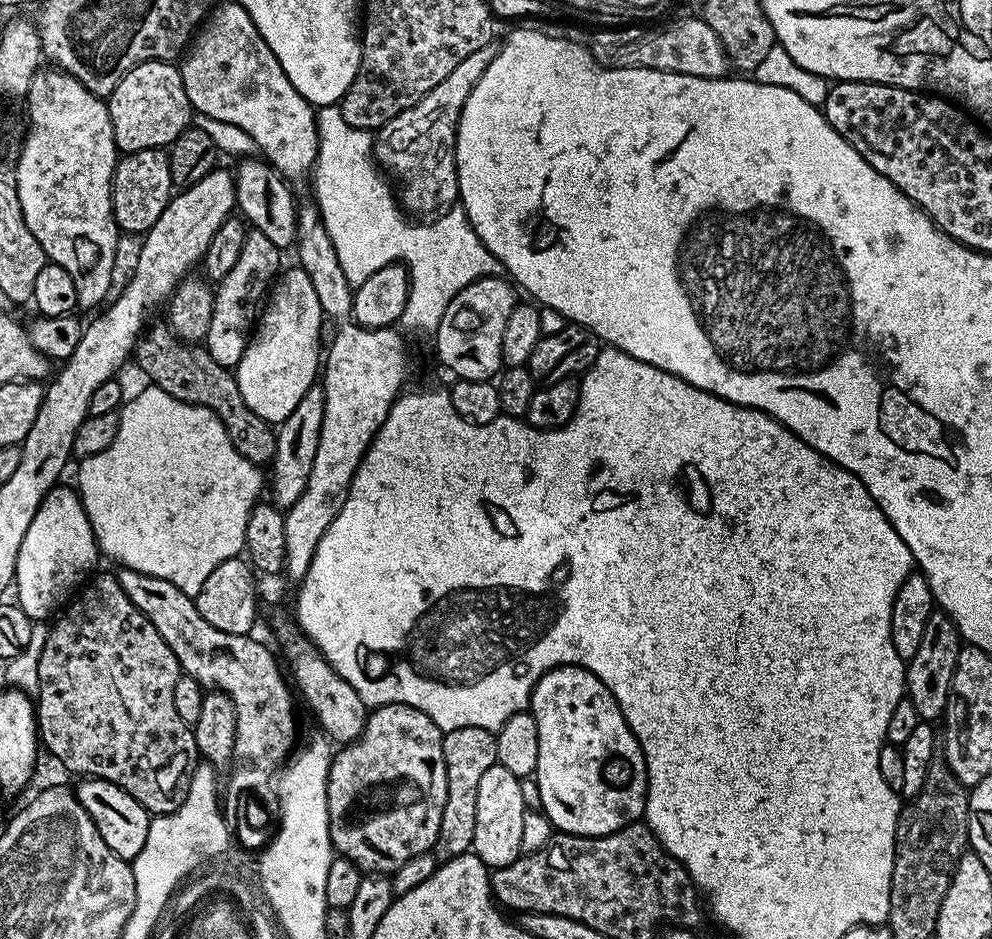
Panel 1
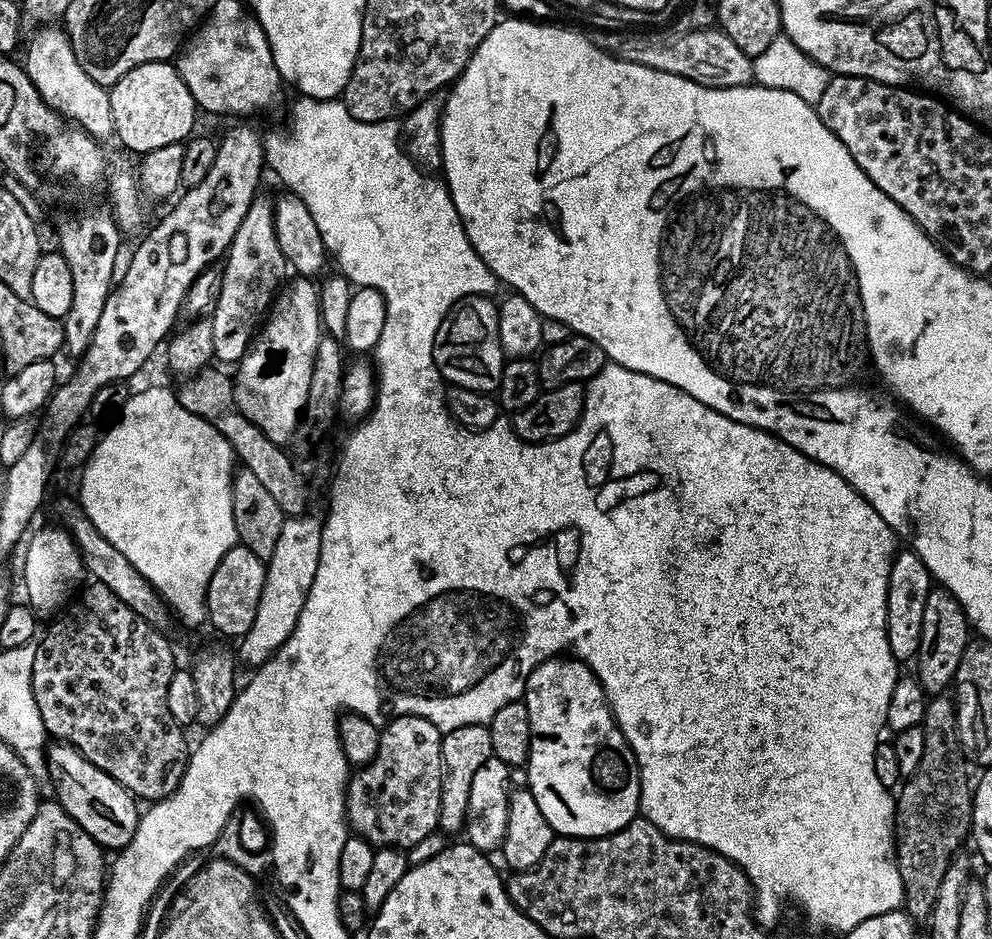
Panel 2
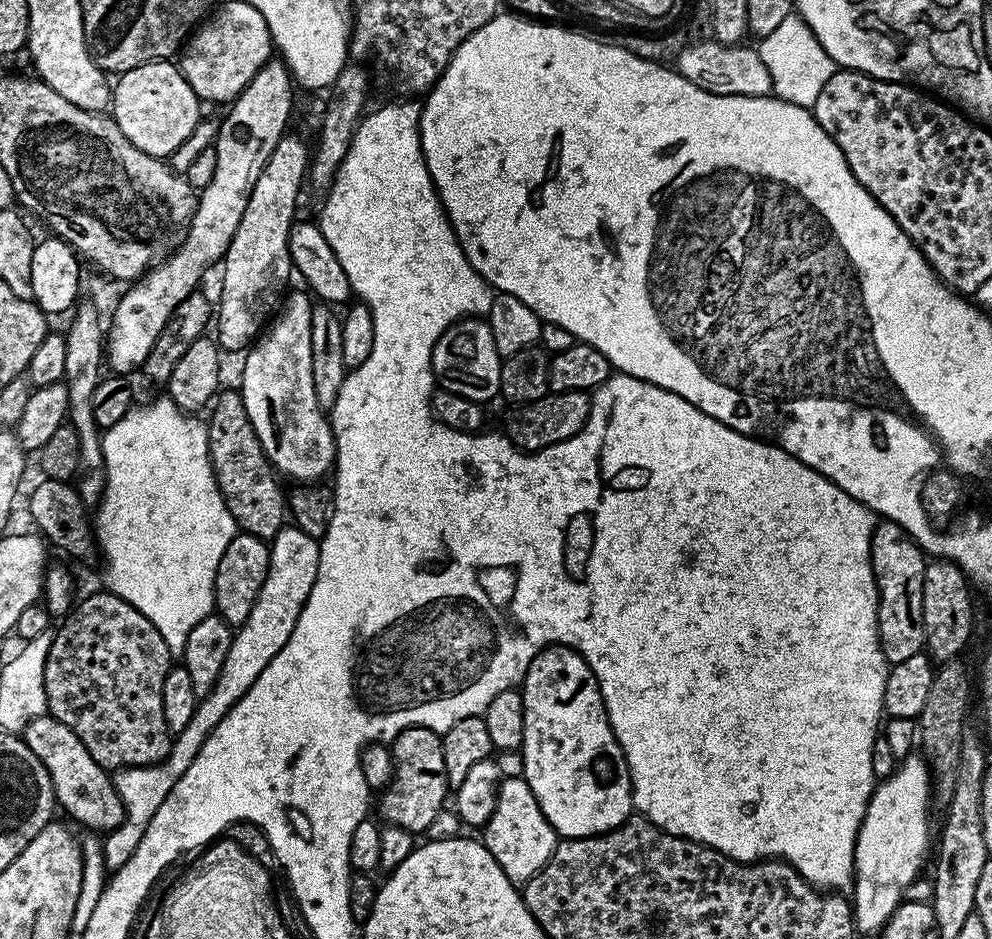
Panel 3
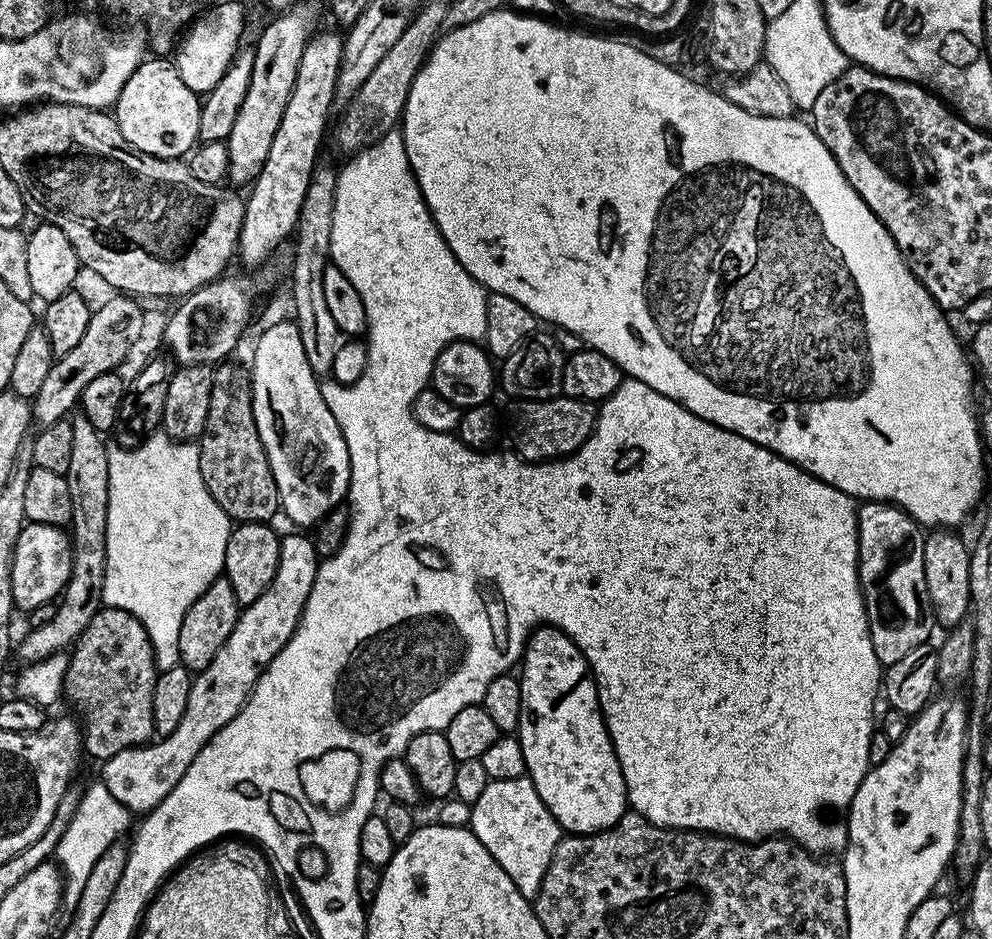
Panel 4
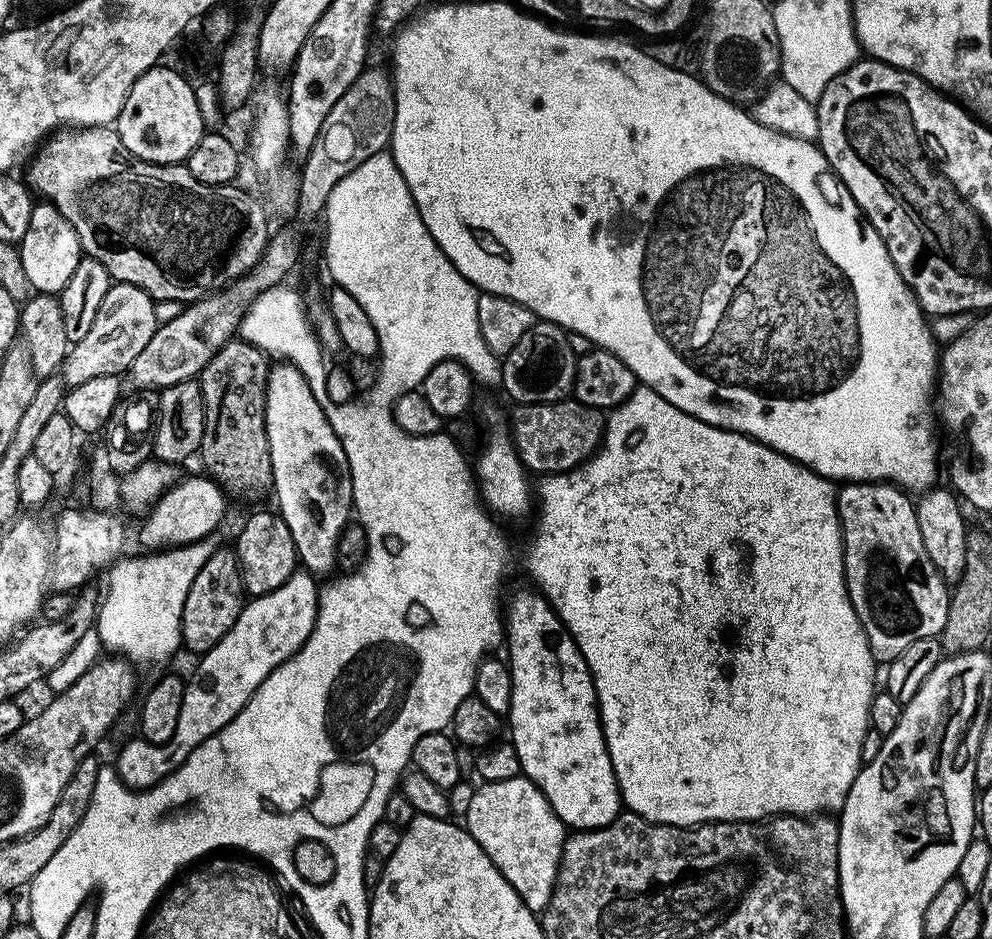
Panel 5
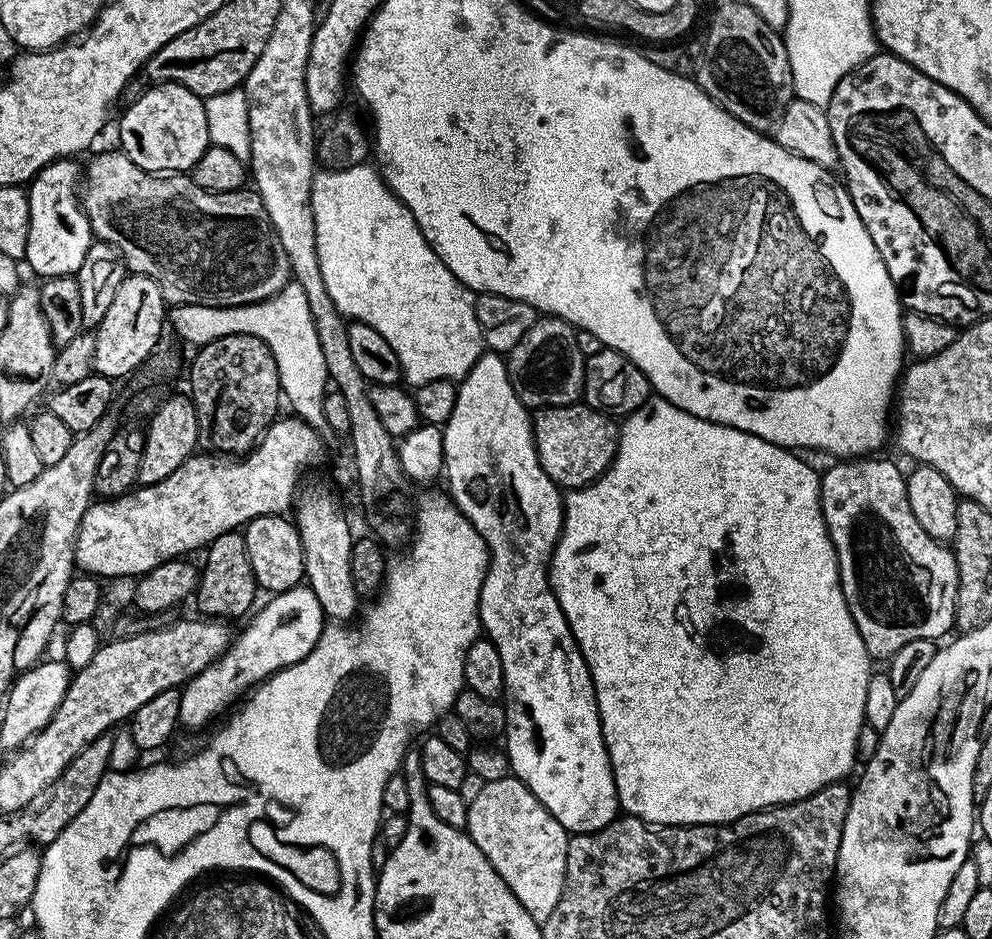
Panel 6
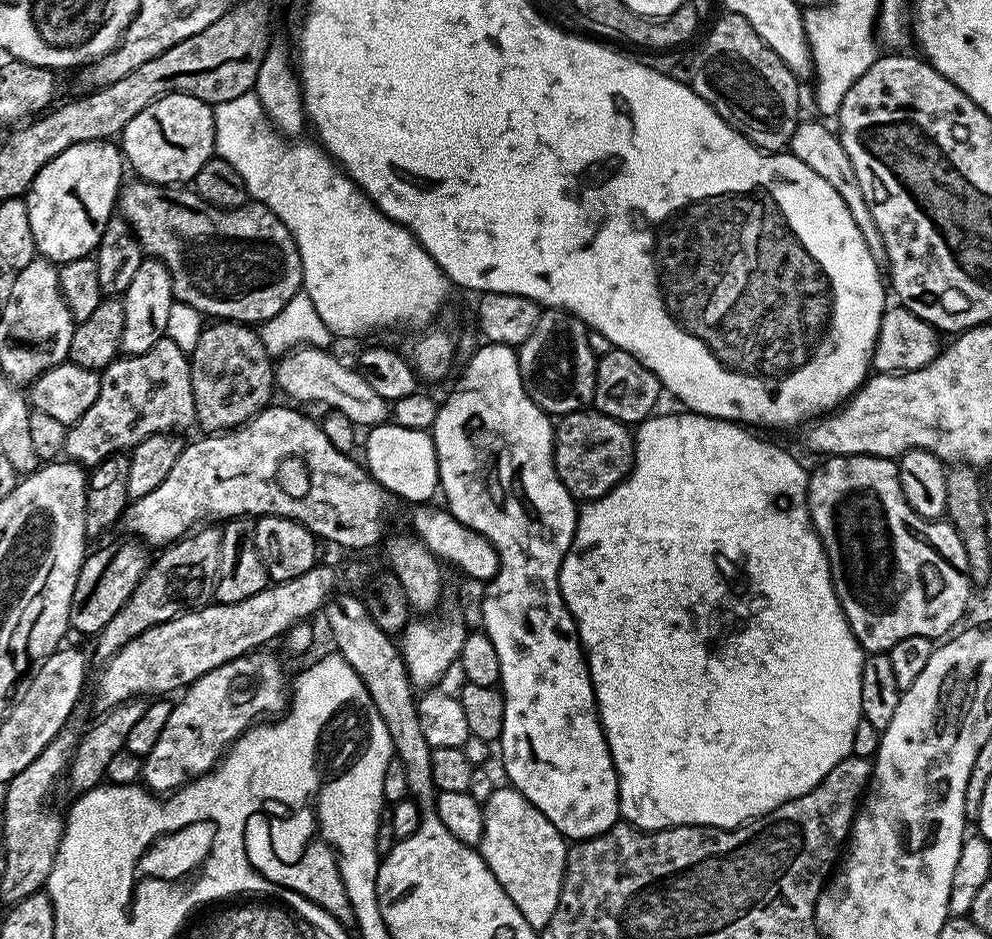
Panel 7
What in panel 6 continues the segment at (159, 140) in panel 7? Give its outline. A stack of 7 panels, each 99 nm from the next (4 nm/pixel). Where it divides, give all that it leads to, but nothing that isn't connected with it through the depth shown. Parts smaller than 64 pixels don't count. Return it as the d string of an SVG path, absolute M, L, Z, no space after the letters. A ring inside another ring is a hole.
M181 84L148 86L120 120L119 147L147 172L187 173L210 147L204 100Z

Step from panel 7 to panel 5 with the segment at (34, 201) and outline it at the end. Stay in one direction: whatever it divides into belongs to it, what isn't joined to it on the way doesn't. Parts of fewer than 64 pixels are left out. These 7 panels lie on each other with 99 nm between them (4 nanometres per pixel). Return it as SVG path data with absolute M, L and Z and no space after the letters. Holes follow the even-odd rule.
M47 202L37 203L33 207L30 226L26 226L26 234L20 239L18 247L29 289L40 294L59 294L66 282L70 282L70 274L74 274L82 258L80 239L74 226L70 226L57 208Z

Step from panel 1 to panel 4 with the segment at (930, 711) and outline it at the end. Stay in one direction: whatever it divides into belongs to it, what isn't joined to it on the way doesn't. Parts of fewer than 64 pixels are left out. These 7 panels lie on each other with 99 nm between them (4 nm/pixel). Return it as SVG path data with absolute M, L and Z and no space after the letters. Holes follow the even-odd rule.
M932 530L924 536L922 562L926 570L926 592L932 607L935 623L951 630L969 619L972 606L970 594L970 558L969 545L952 530Z

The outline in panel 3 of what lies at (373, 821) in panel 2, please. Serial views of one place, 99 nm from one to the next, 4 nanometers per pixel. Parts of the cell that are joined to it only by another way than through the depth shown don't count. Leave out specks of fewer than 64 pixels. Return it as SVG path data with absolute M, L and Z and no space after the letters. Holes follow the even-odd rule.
M407 728L391 741L392 780L383 789L380 812L389 824L397 824L413 834L427 833L434 814L445 807L450 796L446 778L446 762L442 758L441 733L431 732L428 728Z

